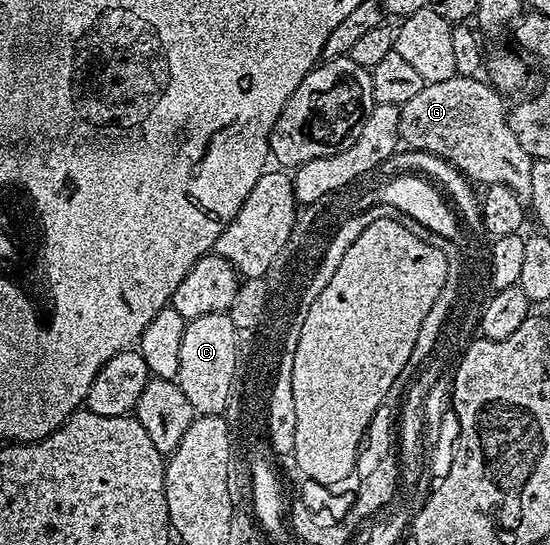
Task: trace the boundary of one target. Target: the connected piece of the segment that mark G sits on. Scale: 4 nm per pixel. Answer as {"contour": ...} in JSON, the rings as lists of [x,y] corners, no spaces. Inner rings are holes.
{"contour":[[[454,76],[442,79],[442,83],[425,83],[422,91],[400,106],[400,139],[409,150],[417,153],[432,153],[459,169],[469,181],[480,187],[501,185],[510,187],[514,195],[528,203],[532,199],[533,157],[526,155],[508,122],[509,106],[504,106],[505,98],[493,89],[487,80],[479,76]]]}

